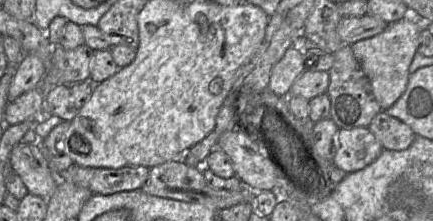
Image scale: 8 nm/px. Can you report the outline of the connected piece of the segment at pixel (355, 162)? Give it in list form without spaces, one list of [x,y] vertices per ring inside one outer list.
[[[368,127],[341,128],[333,140],[332,160],[337,168],[352,173],[371,164],[382,150]]]

